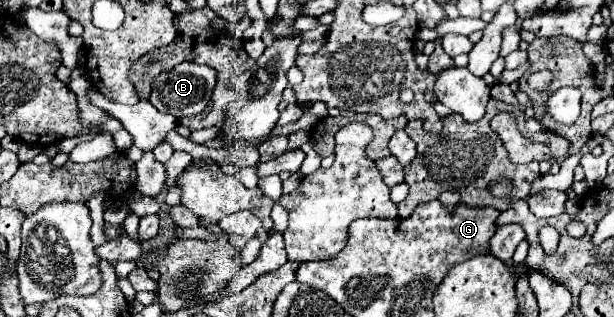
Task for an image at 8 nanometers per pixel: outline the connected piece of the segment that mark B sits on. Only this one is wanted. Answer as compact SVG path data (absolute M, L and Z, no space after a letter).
M184 61L184 63L178 63L176 67L172 67L170 71L162 71L154 79L152 91L150 91L150 103L158 111L170 113L176 119L192 117L206 109L206 93L212 93L214 85L216 85L216 71L212 67L198 65L194 61Z

